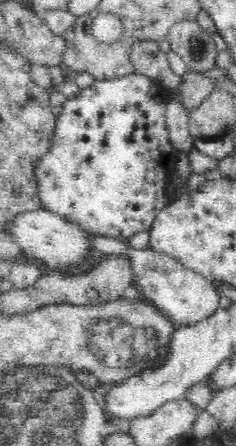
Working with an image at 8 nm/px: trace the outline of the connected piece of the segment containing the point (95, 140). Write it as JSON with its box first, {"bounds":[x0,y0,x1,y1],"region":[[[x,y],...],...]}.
{"bounds":[34,73,178,240],"region":[[[133,73],[114,79],[95,80],[88,88],[81,89],[77,95],[68,97],[58,112],[56,126],[53,132],[50,150],[34,166],[35,177],[40,188],[40,201],[44,209],[66,217],[68,221],[74,221],[92,233],[92,235],[103,235],[117,239],[130,240],[137,233],[151,229],[154,220],[167,205],[167,192],[165,189],[165,178],[170,171],[178,150],[168,138],[167,122],[165,119],[165,106],[169,101],[167,92],[148,76]]]}

